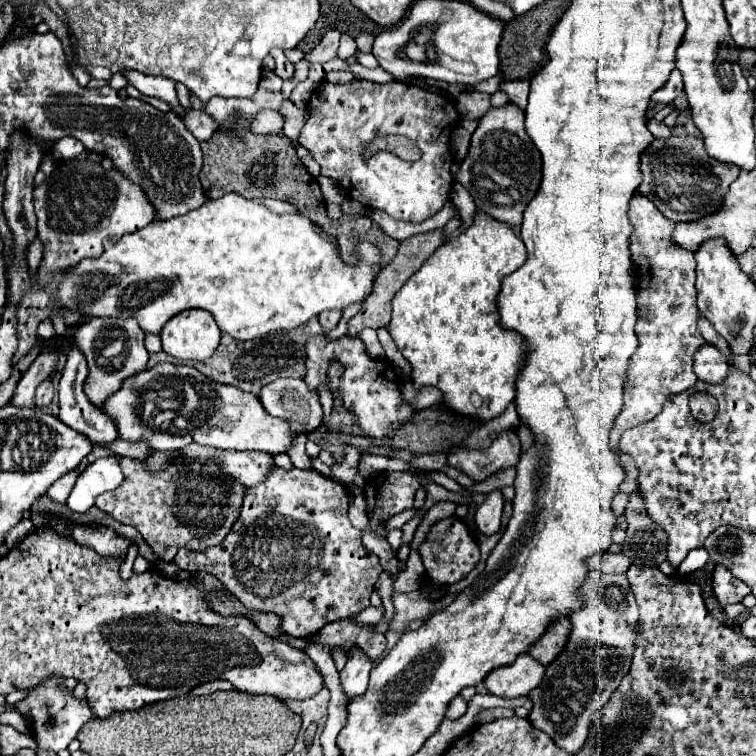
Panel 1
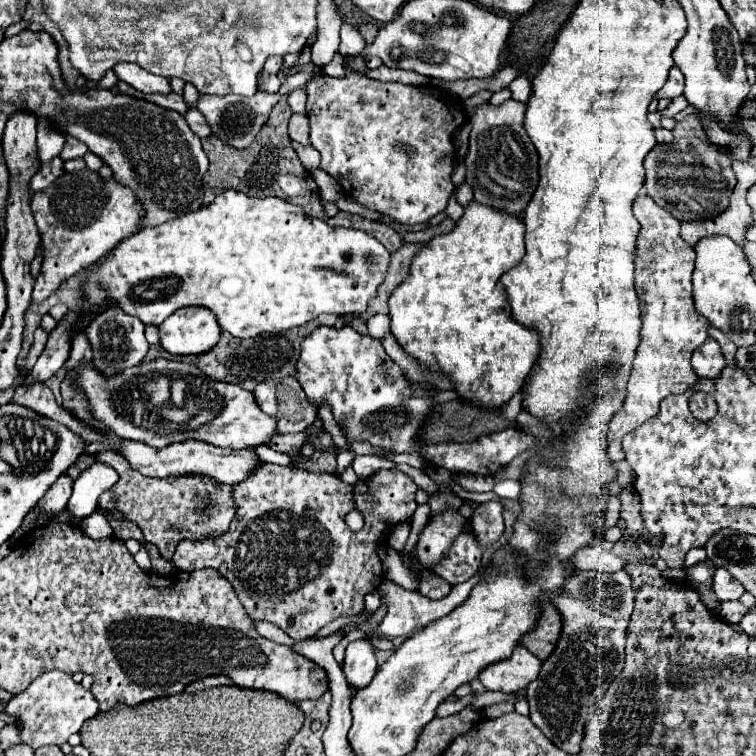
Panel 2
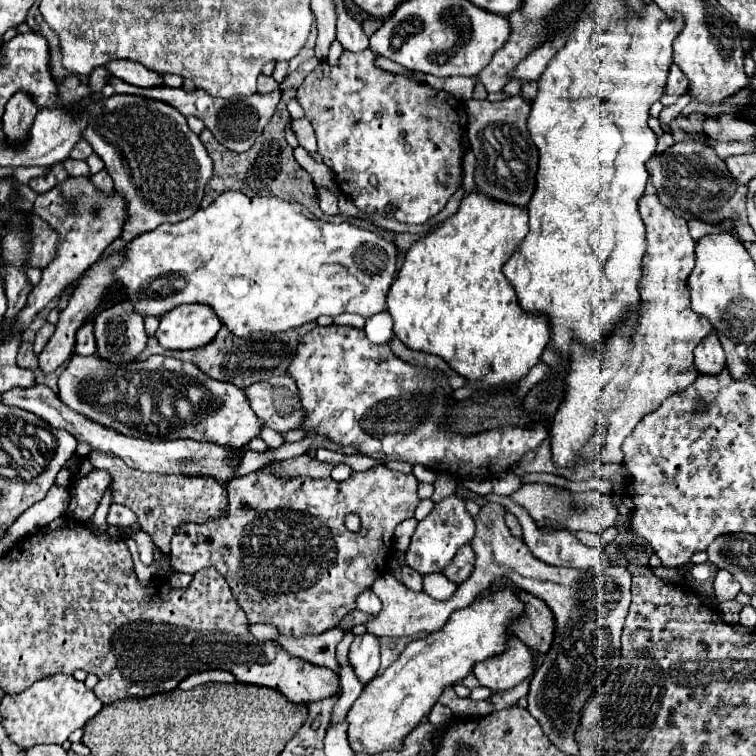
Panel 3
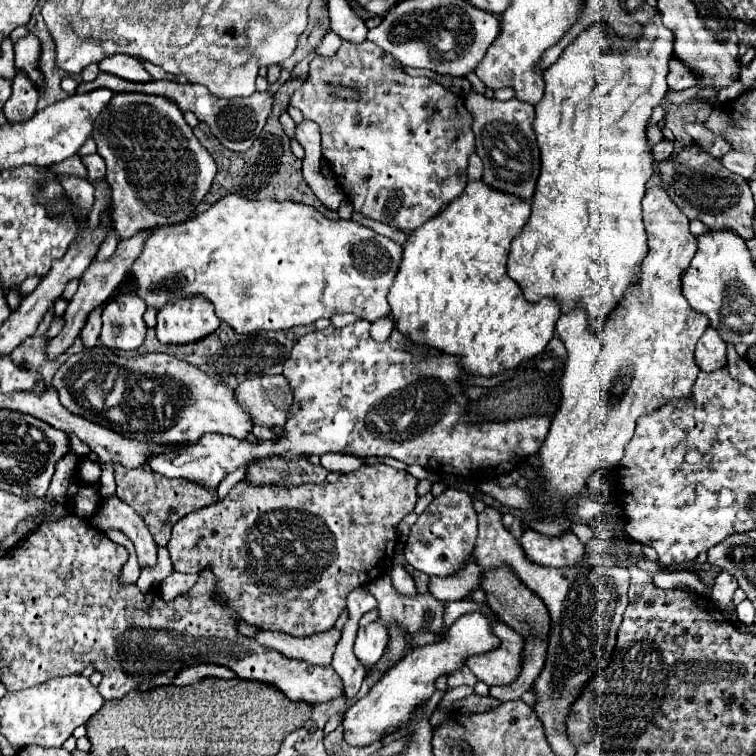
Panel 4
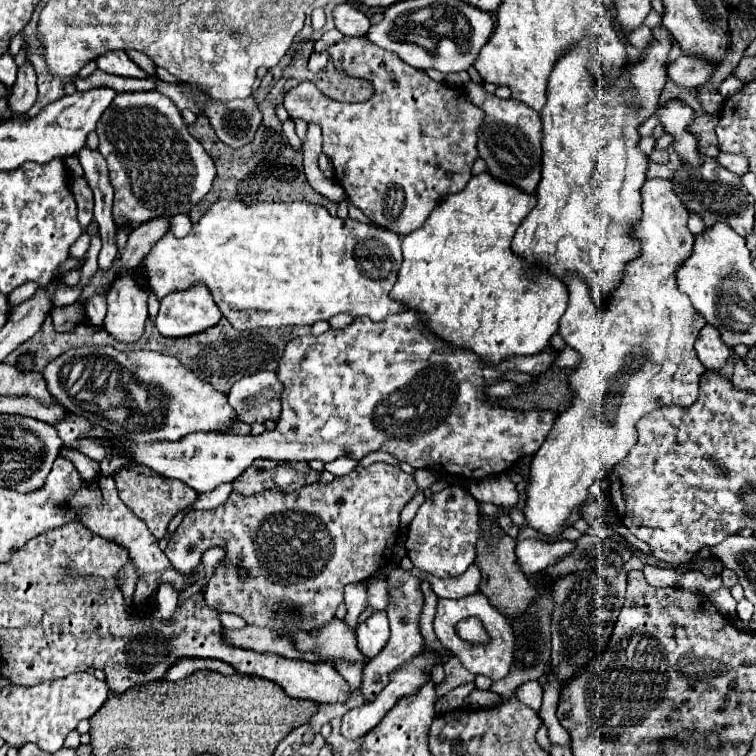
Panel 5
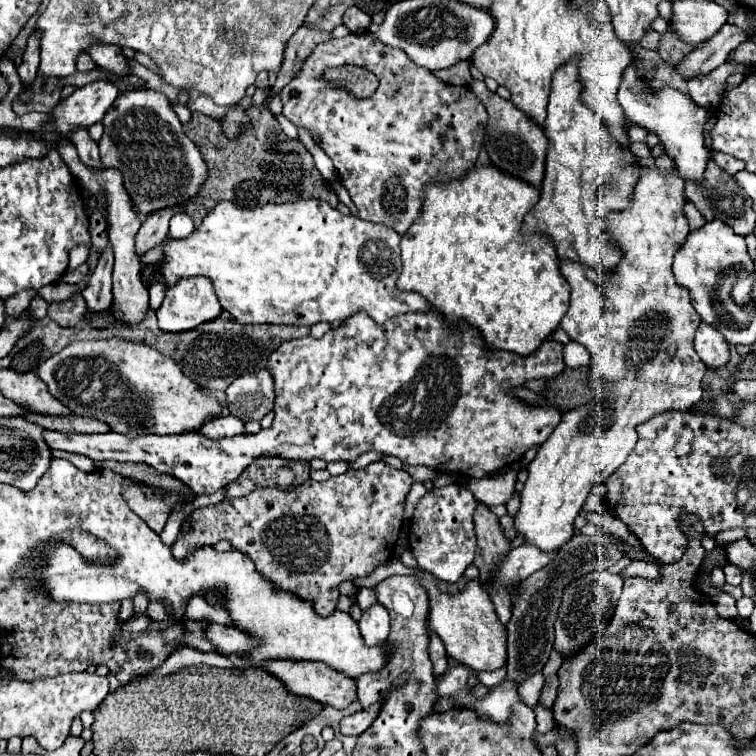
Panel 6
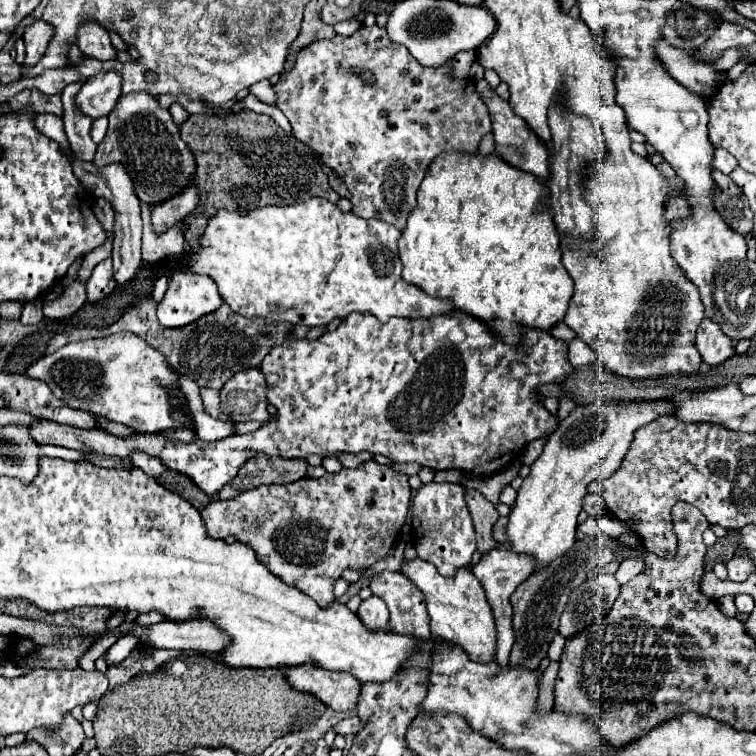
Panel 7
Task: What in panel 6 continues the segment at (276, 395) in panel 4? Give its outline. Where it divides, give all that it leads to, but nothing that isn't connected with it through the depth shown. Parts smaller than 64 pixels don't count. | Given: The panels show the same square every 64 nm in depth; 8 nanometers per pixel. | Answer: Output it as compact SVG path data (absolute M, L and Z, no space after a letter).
M268 370L240 376L226 390L226 406L242 422L262 420L274 410L274 380Z

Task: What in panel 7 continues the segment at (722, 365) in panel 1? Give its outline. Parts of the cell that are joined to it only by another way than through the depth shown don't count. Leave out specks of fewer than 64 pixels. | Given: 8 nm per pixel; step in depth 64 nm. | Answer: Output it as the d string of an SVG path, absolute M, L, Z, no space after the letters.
M704 318L700 322L700 328L696 332L696 348L708 366L720 366L730 356L734 356L732 340L728 336L724 336L724 332L720 332L718 324L708 318Z

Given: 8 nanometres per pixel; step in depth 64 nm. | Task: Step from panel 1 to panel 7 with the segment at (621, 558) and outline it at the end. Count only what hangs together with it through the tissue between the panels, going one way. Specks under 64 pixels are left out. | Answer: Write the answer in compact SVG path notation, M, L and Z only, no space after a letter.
M492 550L480 558L480 562L472 568L476 578L482 582L486 590L486 598L494 610L496 616L496 628L512 626L512 606L510 606L510 594L516 590L520 582L524 582L532 572L536 570L536 558L528 554L516 554L512 550Z

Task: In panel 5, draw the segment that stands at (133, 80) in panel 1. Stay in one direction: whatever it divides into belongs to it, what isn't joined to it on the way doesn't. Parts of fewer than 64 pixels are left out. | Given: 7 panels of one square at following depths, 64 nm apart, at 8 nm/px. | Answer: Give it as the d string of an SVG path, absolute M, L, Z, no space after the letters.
M116 50L116 52L106 52L104 56L100 56L96 60L98 68L108 72L108 74L116 74L116 76L130 76L130 78L146 78L148 74L136 66L128 56L126 52L122 50Z

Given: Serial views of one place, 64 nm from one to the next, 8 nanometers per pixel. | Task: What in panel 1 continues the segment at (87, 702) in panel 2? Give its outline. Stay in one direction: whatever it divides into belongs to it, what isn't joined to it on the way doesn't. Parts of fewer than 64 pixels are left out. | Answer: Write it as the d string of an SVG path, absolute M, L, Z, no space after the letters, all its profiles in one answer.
M54 676L54 678L46 678L44 682L40 682L34 692L18 702L12 710L24 714L26 718L30 718L32 722L32 734L34 734L34 740L38 742L38 748L40 750L50 750L50 752L60 752L64 748L68 748L68 744L76 738L78 730L82 728L82 724L86 724L94 712L92 708L88 706L88 702L80 702L72 696L72 692L66 692L64 688L60 688L60 682L62 678L60 676Z

